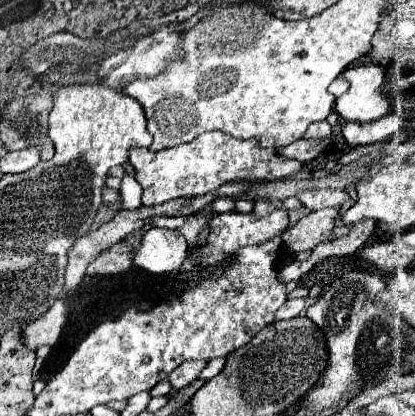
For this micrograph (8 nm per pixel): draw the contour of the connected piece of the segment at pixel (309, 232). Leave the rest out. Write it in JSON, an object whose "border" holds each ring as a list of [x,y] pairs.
{"border":[[[339,207],[311,211],[303,219],[299,219],[295,227],[289,227],[283,233],[283,243],[297,253],[297,251],[313,249],[323,241],[329,241],[337,213],[339,213]]]}

